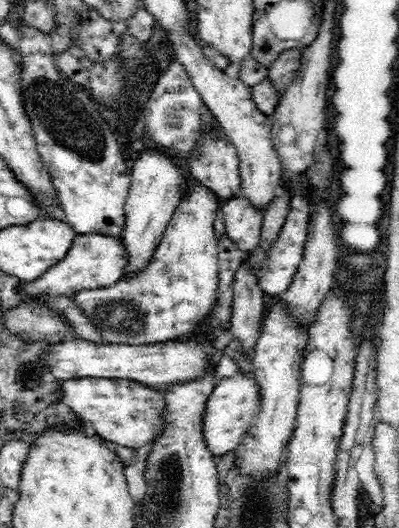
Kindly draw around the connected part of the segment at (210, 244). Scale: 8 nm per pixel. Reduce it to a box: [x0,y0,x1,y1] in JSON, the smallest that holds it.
[68,179,221,345]

